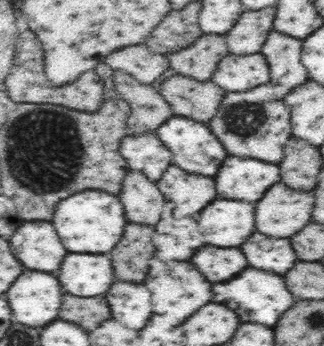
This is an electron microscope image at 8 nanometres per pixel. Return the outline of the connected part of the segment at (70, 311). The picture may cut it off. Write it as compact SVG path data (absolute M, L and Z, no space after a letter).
M63 296L63 306L59 312L61 320L69 320L79 324L85 330L97 328L103 320L111 320L109 304L105 298L79 298L79 296Z

